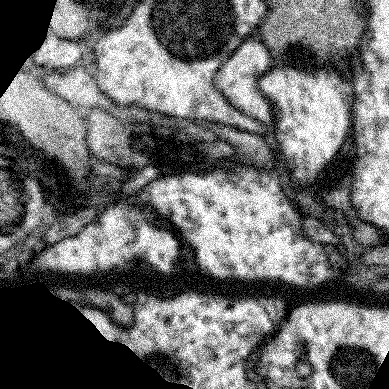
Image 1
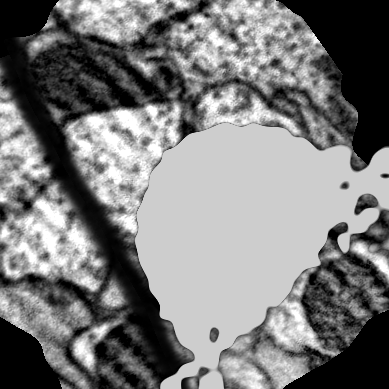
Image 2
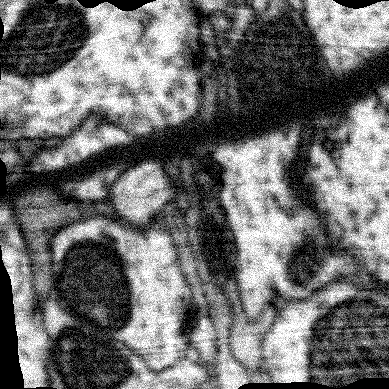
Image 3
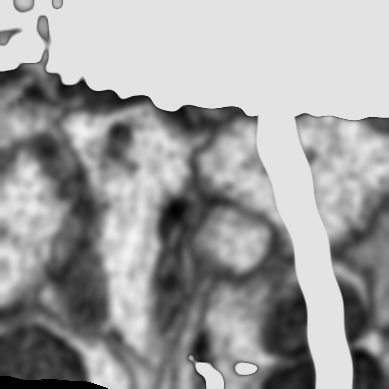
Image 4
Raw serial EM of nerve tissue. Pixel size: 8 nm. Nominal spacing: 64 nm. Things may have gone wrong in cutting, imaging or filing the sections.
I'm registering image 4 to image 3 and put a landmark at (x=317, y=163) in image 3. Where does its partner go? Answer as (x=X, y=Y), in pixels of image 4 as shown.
(x=72, y=208)

